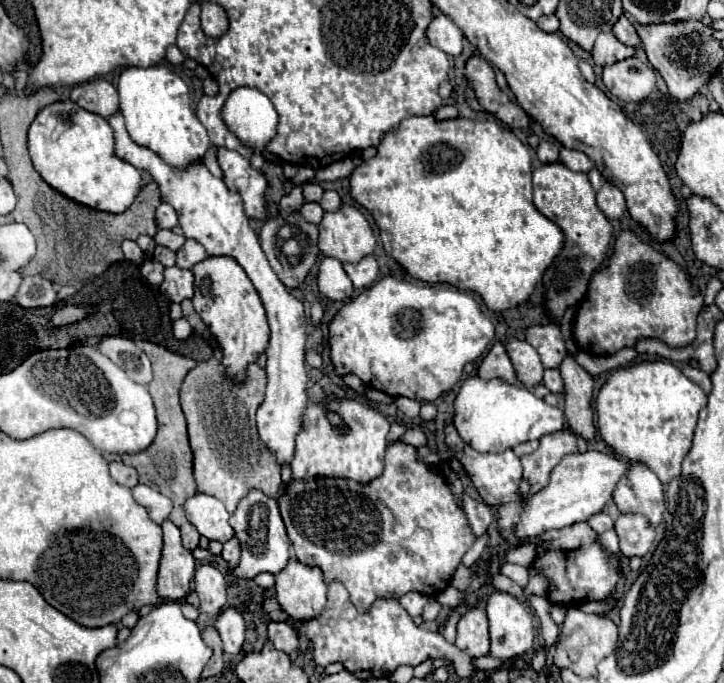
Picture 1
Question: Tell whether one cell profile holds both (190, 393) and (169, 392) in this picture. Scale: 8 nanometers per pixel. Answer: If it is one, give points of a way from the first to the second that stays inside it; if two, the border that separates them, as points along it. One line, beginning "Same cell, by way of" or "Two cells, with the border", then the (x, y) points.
Two cells, with the border (180, 391), (180, 401)

